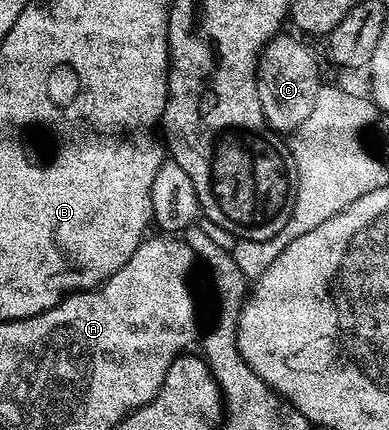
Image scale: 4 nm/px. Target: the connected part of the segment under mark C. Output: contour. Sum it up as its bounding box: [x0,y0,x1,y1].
[257,33,323,133]

